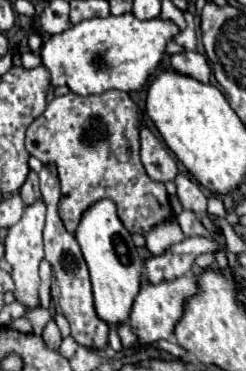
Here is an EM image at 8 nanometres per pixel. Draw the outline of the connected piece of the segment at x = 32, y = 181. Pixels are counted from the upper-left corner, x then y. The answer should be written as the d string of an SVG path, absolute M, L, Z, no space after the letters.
M30 172L28 174L28 180L20 188L20 198L22 198L22 202L26 206L30 206L30 204L34 204L34 202L38 202L42 198L40 188L38 188L38 174L36 172Z

